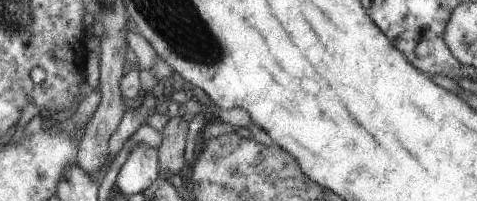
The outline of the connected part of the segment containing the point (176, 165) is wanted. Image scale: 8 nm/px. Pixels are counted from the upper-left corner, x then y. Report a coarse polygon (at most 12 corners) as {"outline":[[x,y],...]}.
{"outline":[[170,118],[161,131],[159,170],[183,175],[188,122]]}

